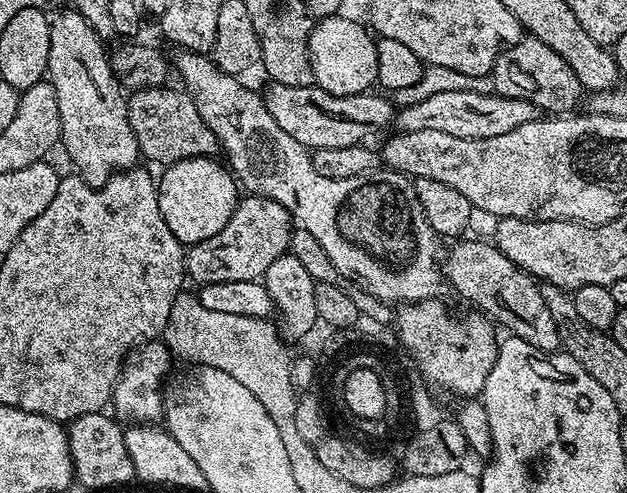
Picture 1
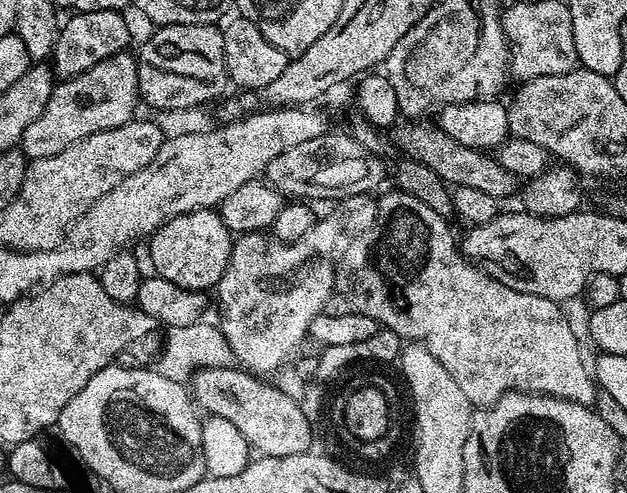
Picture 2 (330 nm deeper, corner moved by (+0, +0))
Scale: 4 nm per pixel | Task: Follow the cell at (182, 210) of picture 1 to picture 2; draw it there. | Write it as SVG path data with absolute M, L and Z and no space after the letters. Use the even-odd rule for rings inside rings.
M199 208L175 216L157 228L147 241L151 271L166 282L174 282L174 286L191 292L215 289L228 265L233 239L233 233L222 222L219 211Z

